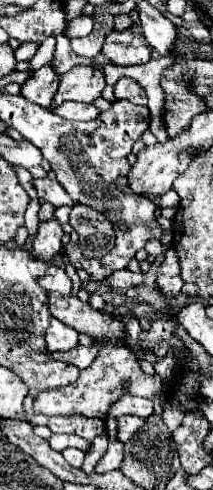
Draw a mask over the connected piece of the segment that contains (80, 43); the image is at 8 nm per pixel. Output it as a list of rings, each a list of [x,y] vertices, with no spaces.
[[[89,34],[89,36],[83,36],[83,38],[75,38],[75,40],[71,40],[71,48],[73,48],[73,52],[79,54],[79,56],[95,58],[95,56],[101,52],[103,42],[105,42],[103,36]]]

